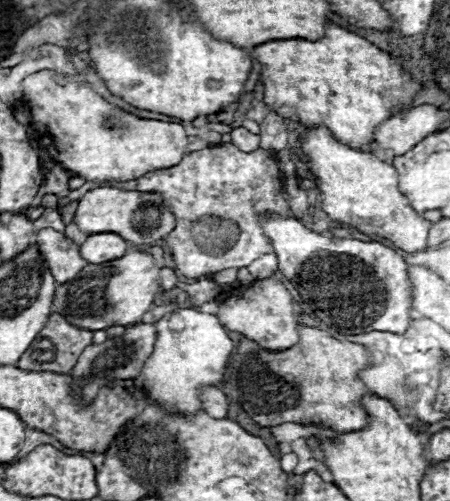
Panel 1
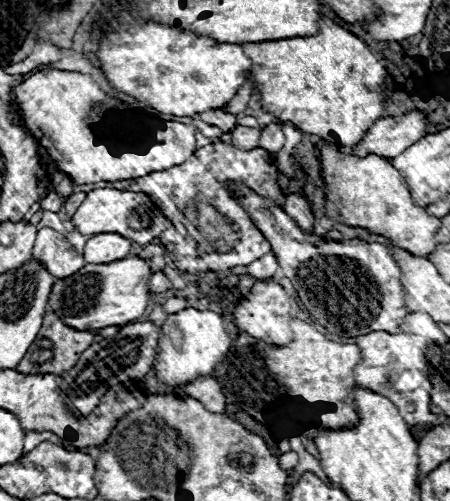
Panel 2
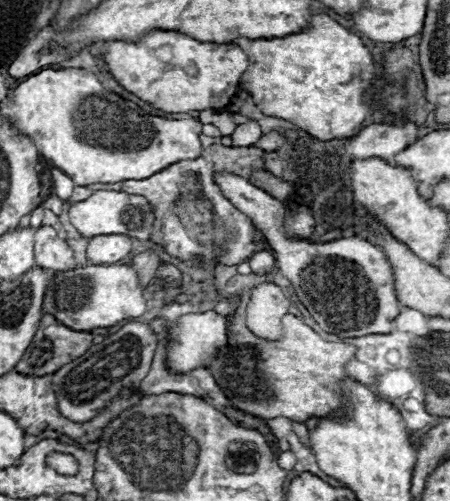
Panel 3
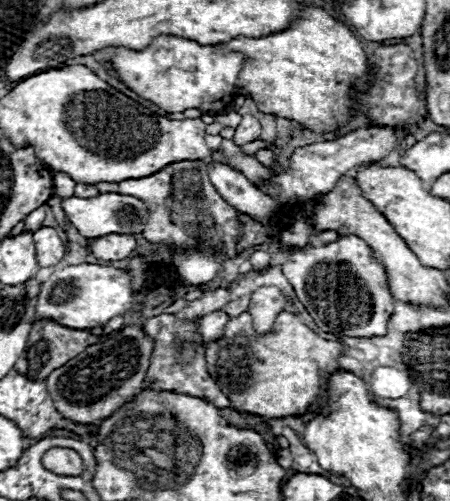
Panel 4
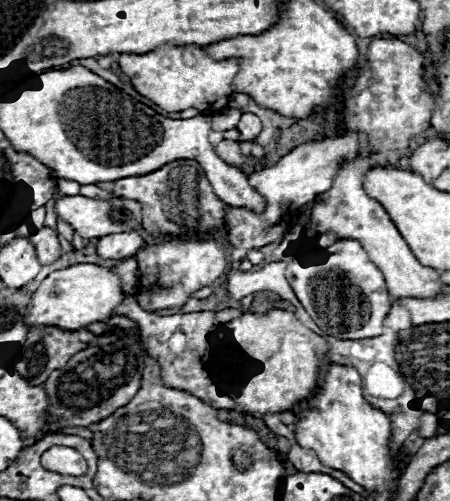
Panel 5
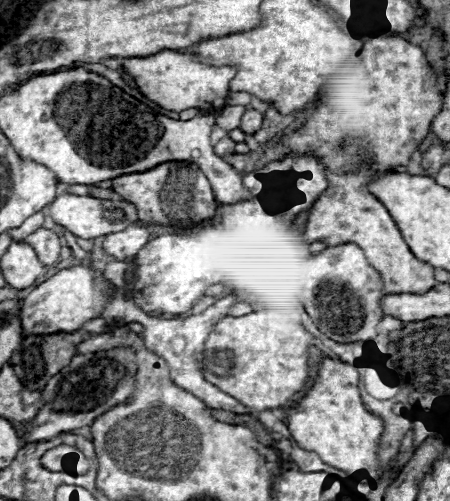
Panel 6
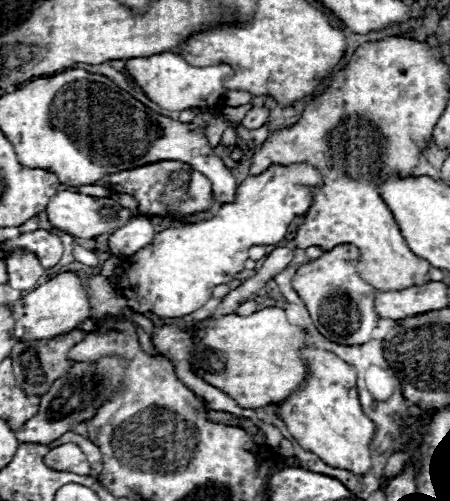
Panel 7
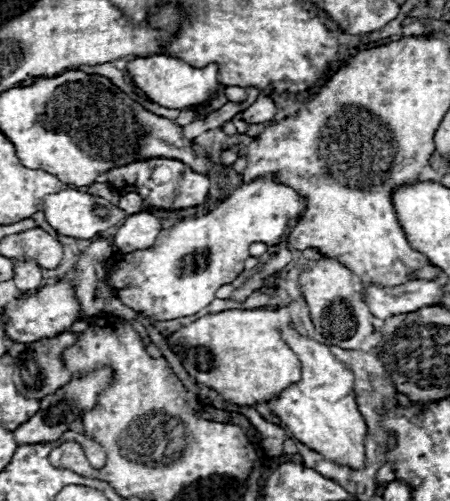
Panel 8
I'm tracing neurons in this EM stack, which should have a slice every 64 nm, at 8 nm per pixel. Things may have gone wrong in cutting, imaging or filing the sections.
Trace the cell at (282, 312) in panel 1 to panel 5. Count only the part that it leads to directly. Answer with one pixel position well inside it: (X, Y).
(263, 303)

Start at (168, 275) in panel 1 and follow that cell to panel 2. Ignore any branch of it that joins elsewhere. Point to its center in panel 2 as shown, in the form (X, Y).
(159, 283)

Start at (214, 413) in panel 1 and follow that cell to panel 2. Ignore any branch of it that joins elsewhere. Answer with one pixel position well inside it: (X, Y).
(208, 391)

